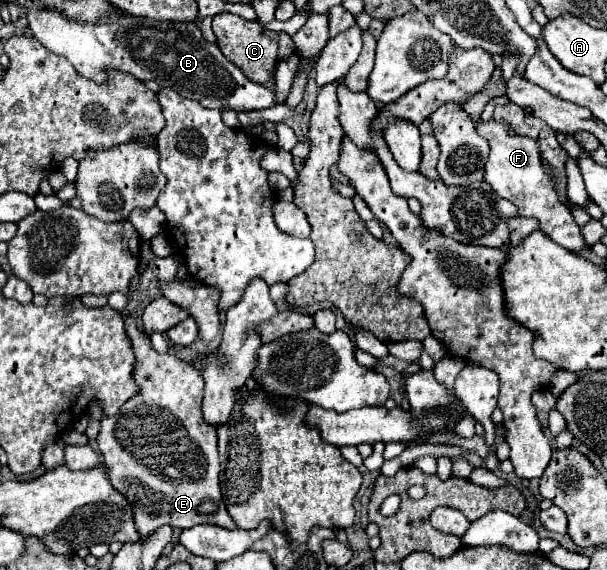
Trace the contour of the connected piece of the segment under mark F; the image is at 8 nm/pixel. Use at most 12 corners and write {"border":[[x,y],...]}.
{"border":[[480,122],[484,180],[574,252],[588,248],[534,138]]}

